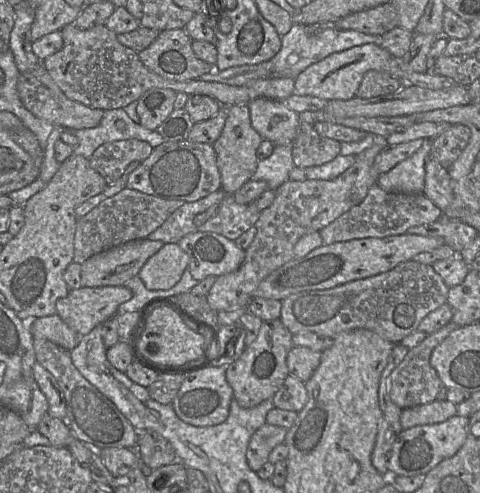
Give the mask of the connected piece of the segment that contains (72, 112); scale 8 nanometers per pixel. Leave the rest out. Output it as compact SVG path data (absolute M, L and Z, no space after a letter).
M39 58L38 60L38 67L20 73L17 80L18 95L24 107L37 118L47 121L55 125L55 127L70 130L96 127L100 123L104 111L69 99L54 82L43 66L42 60Z

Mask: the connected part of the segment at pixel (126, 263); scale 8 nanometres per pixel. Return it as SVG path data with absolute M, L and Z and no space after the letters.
M132 240L97 253L81 264L83 287L121 286L137 276L146 261L162 248L162 241Z

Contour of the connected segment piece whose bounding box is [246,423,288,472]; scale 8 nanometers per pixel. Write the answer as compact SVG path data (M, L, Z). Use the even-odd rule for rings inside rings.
M265 423L251 436L247 451L246 459L249 468L257 472L265 463L271 451L279 444L284 443L287 430Z

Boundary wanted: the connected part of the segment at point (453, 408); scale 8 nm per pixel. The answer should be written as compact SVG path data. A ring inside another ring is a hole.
M446 399L403 409L400 413L402 429L414 426L438 424L457 414L457 406Z

